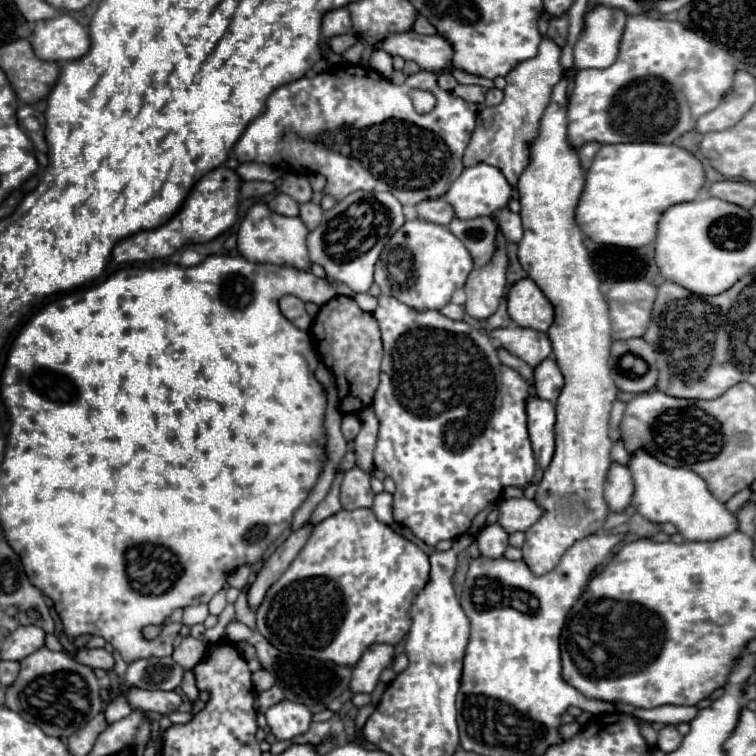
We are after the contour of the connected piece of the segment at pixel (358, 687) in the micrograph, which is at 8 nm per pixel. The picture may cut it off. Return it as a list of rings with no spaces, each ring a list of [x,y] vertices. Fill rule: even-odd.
[[[390,644],[370,646],[370,650],[366,650],[366,654],[362,654],[358,664],[352,668],[350,690],[354,694],[358,694],[358,692],[370,694],[374,690],[382,670],[390,666],[392,658],[394,658],[394,648]]]

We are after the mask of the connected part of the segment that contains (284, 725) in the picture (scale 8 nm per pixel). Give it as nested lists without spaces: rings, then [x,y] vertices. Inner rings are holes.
[[[284,700],[270,710],[266,710],[266,722],[270,726],[270,732],[276,736],[276,740],[292,740],[296,736],[306,734],[312,714],[306,706],[298,702]]]

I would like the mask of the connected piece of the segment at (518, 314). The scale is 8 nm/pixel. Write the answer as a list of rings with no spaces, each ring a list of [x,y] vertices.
[[[530,278],[518,280],[510,288],[508,314],[518,326],[538,332],[546,332],[554,322],[554,306]]]

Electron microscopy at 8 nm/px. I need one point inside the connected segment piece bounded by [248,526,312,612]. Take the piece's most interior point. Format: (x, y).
(274, 567)

